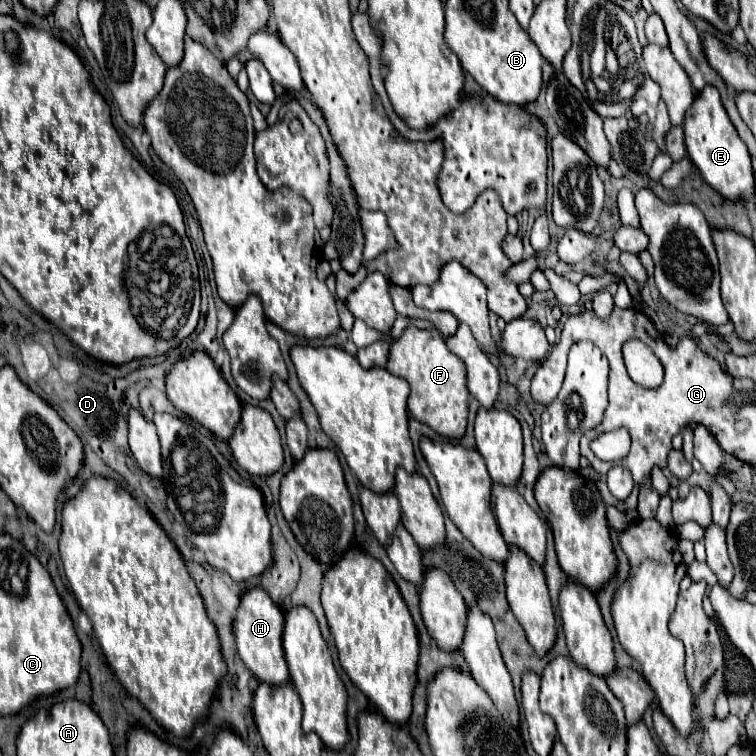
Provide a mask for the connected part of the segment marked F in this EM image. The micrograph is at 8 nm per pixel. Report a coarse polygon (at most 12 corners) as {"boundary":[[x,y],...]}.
{"boundary":[[408,326],[386,368],[410,384],[408,412],[462,438],[464,362],[434,332]]}

